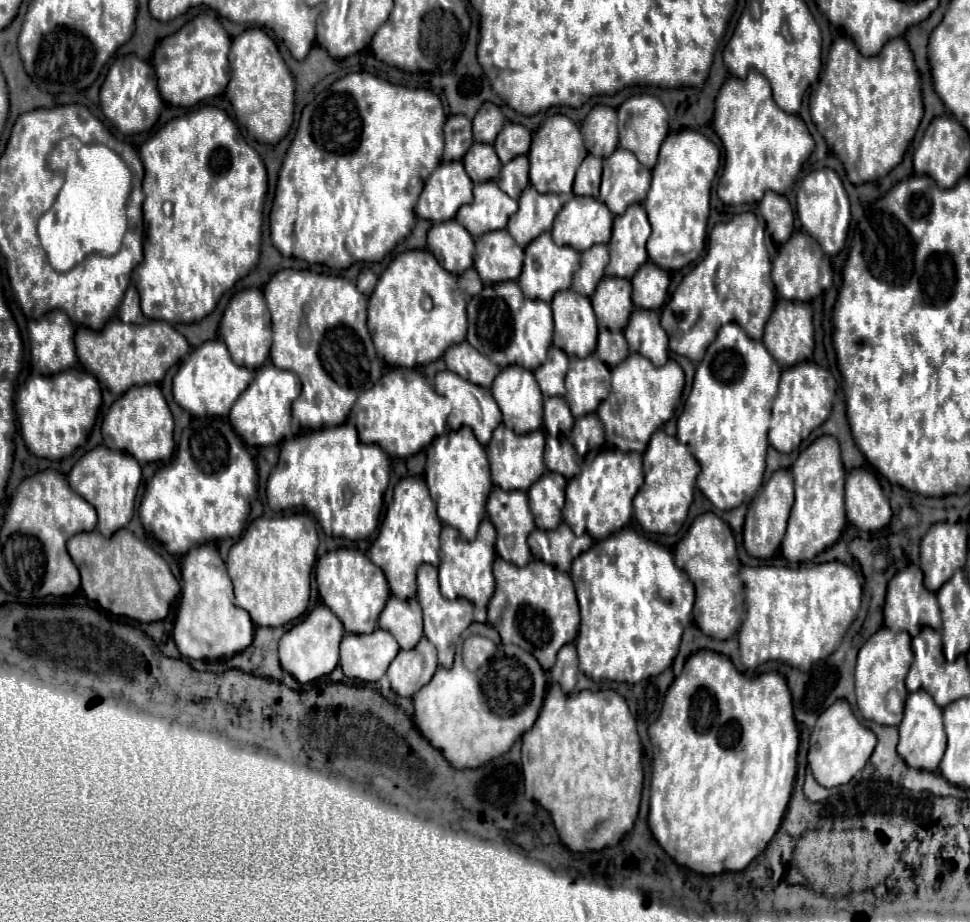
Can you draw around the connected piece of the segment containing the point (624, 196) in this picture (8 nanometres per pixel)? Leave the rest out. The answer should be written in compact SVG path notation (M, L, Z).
M618 147L603 160L598 199L614 213L622 215L628 205L642 203L650 187L650 169L640 165L636 155Z

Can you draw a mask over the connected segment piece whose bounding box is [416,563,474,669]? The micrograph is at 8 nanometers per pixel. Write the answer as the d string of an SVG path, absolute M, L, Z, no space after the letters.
M426 563L418 567L418 593L416 595L424 613L424 637L436 647L438 663L448 669L452 667L452 659L454 659L454 643L458 641L462 631L474 623L474 605L468 603L468 599L462 599L462 601L444 599L438 589L438 571L436 567L426 565Z

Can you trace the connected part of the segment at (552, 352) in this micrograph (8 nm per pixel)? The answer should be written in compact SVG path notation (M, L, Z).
M558 347L548 349L548 359L534 371L534 377L544 397L564 395L564 375L568 371L568 357Z

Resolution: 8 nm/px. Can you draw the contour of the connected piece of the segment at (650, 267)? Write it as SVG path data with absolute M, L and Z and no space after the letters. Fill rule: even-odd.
M648 261L636 275L632 277L632 303L640 309L658 311L668 295L670 275L668 271L656 267L656 263Z

